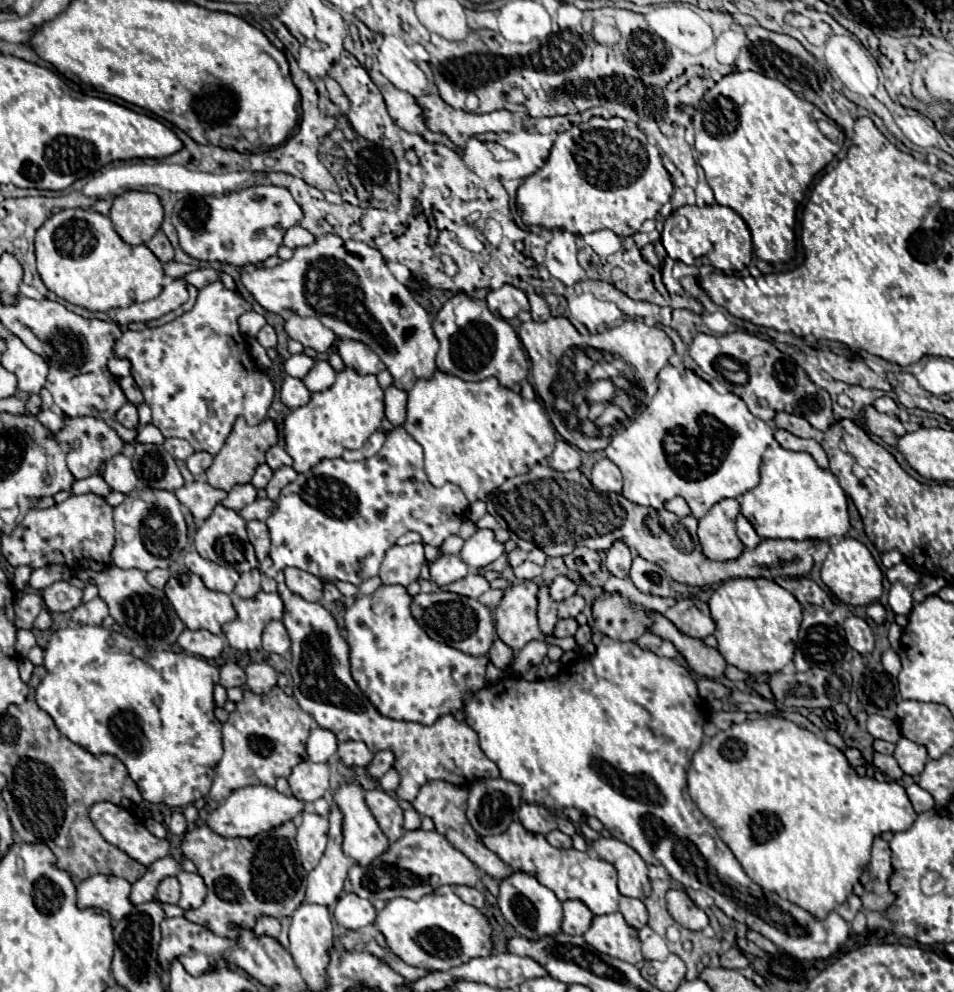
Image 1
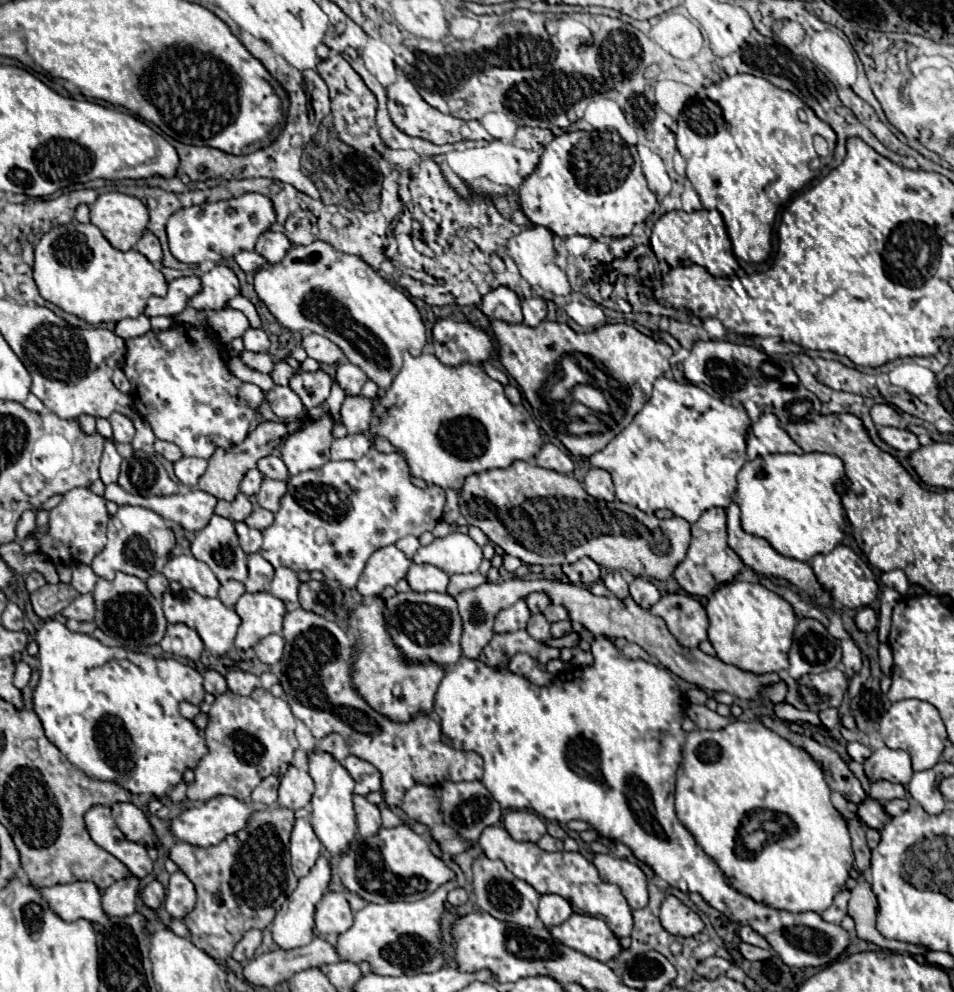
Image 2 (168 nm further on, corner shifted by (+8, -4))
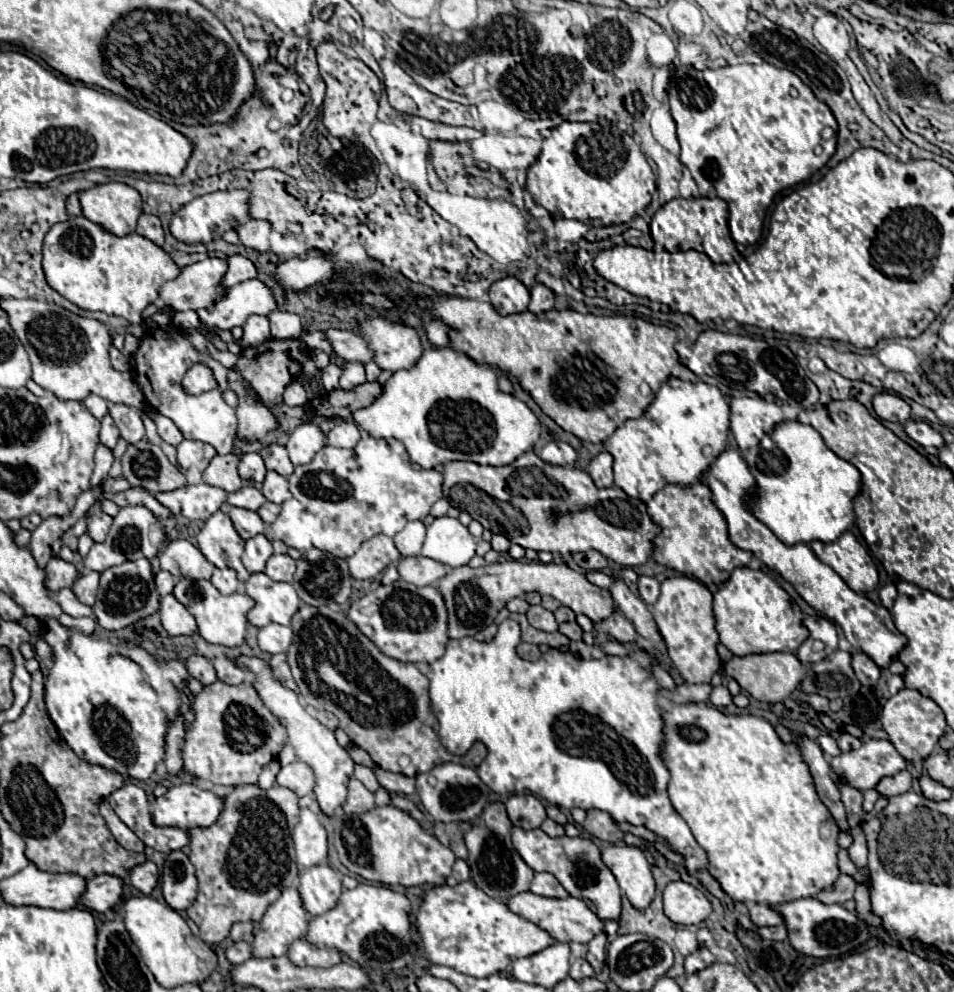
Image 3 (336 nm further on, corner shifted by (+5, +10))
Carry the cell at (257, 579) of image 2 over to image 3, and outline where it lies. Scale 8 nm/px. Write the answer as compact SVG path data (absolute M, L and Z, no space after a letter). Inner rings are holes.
M257 534L255 538L249 538L245 542L243 564L249 572L263 572L267 558L271 558L271 554L273 554L271 542L263 534Z

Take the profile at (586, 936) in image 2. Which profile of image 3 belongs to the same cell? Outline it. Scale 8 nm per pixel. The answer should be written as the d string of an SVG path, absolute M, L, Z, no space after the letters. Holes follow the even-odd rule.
M521 892L515 898L509 898L507 906L515 914L521 914L521 916L529 918L531 922L535 922L539 928L547 930L559 942L581 942L581 944L587 944L587 942L591 942L591 938L595 934L605 932L603 920L589 908L587 902L583 902L579 898L567 896L567 898L559 900L559 898L543 898L543 896L537 896L533 892Z

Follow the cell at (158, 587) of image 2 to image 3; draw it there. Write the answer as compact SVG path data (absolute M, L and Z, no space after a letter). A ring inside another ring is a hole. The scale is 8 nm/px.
M159 570L159 572L155 574L155 584L157 584L159 594L161 594L161 596L167 596L167 594L171 594L173 588L175 588L175 578L173 578L173 574L167 574L165 570Z

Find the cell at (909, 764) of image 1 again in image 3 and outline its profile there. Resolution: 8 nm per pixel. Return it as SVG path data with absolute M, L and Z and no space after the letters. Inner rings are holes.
M869 738L859 750L851 750L831 760L833 778L845 776L845 782L859 788L875 788L883 776L891 776L907 766L907 760L889 740Z

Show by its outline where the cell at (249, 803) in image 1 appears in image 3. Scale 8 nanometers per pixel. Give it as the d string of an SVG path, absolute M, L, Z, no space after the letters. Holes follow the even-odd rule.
M179 784L167 790L153 806L153 822L157 826L175 828L207 828L213 826L223 810L223 798L201 790L195 784Z

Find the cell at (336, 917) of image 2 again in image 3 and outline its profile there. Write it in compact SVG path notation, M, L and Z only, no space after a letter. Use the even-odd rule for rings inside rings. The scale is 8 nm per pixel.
M313 866L299 874L299 892L303 906L311 916L319 916L331 910L331 906L335 906L339 900L341 890L341 874L329 866Z

